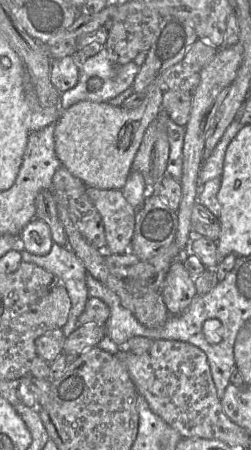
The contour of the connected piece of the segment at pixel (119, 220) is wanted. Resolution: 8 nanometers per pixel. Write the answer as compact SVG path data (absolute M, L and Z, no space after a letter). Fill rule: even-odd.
M86 187L86 192L99 212L107 242L106 253L121 255L131 252L137 209L129 204L118 189Z

